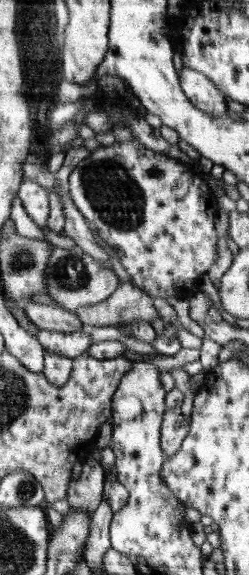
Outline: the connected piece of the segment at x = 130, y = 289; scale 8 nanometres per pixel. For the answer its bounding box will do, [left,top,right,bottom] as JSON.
[74,284,170,327]

